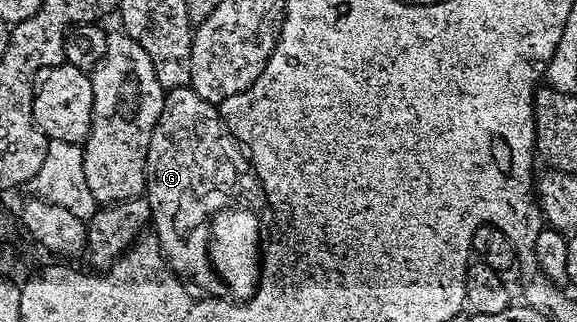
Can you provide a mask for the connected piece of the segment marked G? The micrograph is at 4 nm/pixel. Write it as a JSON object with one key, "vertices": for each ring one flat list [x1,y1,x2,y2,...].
{"vertices":[[191,86,171,88,166,91,165,105,159,114,159,122,151,134,145,159,144,195,151,206,153,215,151,224,154,229,157,227,155,235,169,267,204,291,217,295,222,294,222,291,209,257,211,239,209,224,211,228,215,214,222,211,232,201,229,199,236,194,237,172,241,176,250,175,251,165,246,156,244,147,238,144,236,138,225,127,225,119,221,117,218,105,199,98,199,94,195,94]]}

